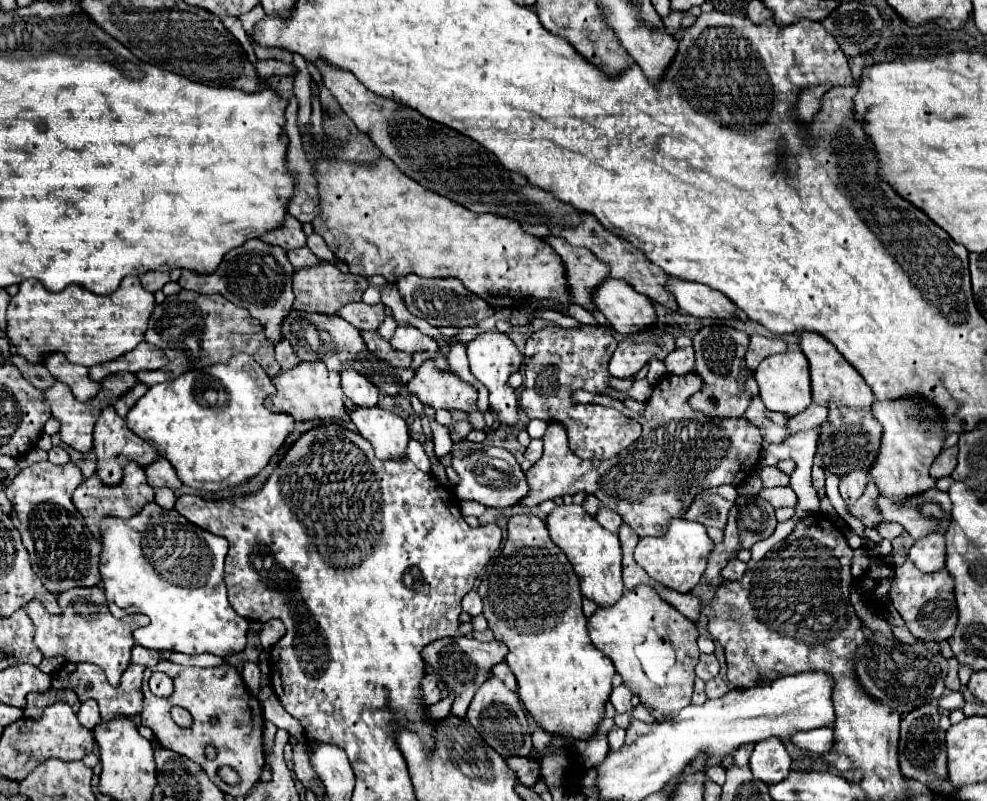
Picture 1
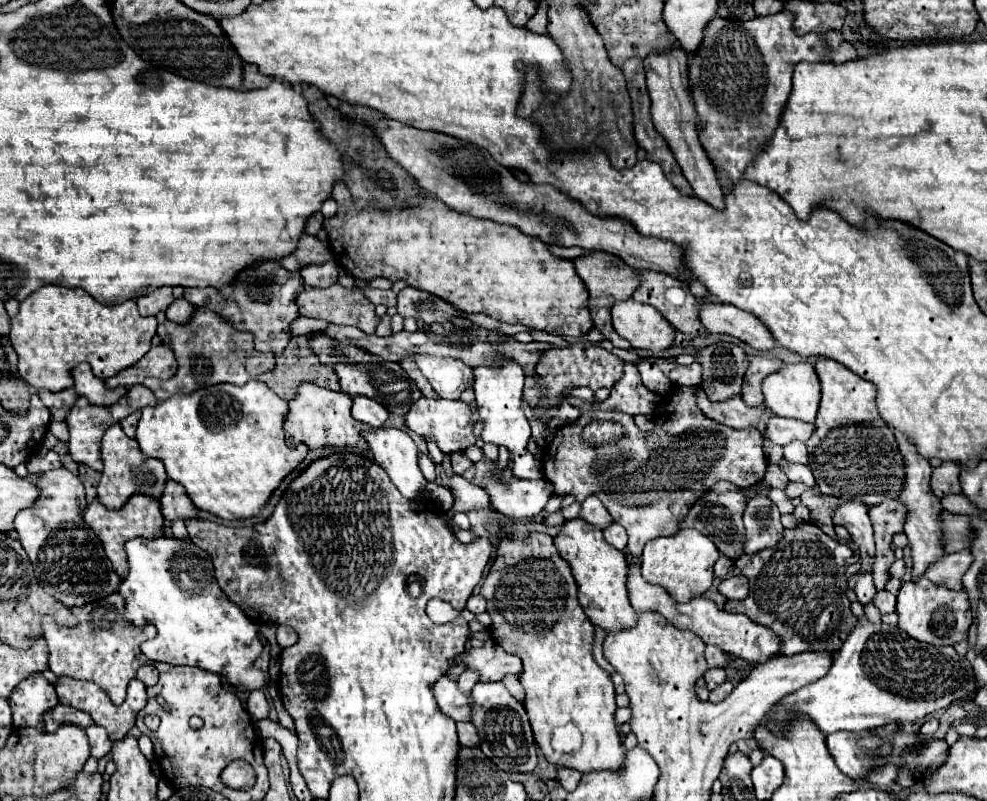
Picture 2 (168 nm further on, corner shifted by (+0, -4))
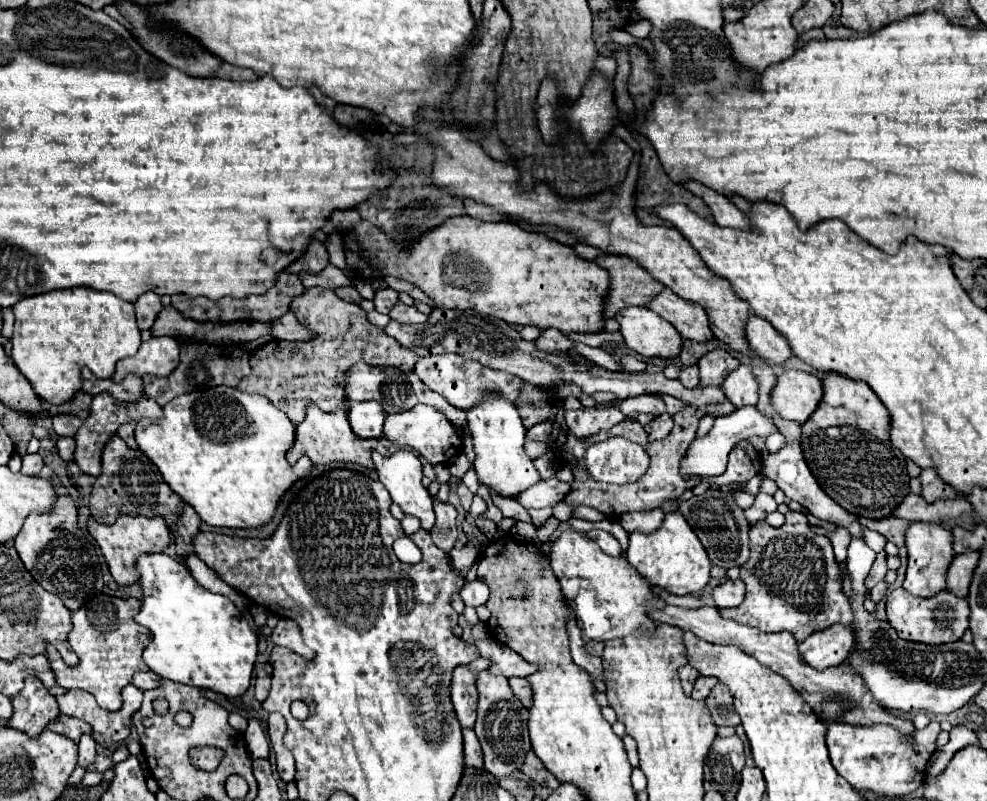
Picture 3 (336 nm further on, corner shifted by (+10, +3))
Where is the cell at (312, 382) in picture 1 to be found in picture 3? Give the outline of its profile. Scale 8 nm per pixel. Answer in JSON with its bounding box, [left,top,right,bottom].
[286,404,394,470]

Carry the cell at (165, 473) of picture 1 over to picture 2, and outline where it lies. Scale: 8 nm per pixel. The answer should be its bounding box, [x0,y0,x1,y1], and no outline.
[160,481,196,521]

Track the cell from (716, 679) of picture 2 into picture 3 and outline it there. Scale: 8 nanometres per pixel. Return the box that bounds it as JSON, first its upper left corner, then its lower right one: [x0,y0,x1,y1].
[692,676,718,700]

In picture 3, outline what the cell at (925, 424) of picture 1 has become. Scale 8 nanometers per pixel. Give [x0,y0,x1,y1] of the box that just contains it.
[904,522,956,598]

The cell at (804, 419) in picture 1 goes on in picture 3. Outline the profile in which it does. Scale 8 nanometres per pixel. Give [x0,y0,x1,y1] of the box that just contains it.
[680,406,778,478]

